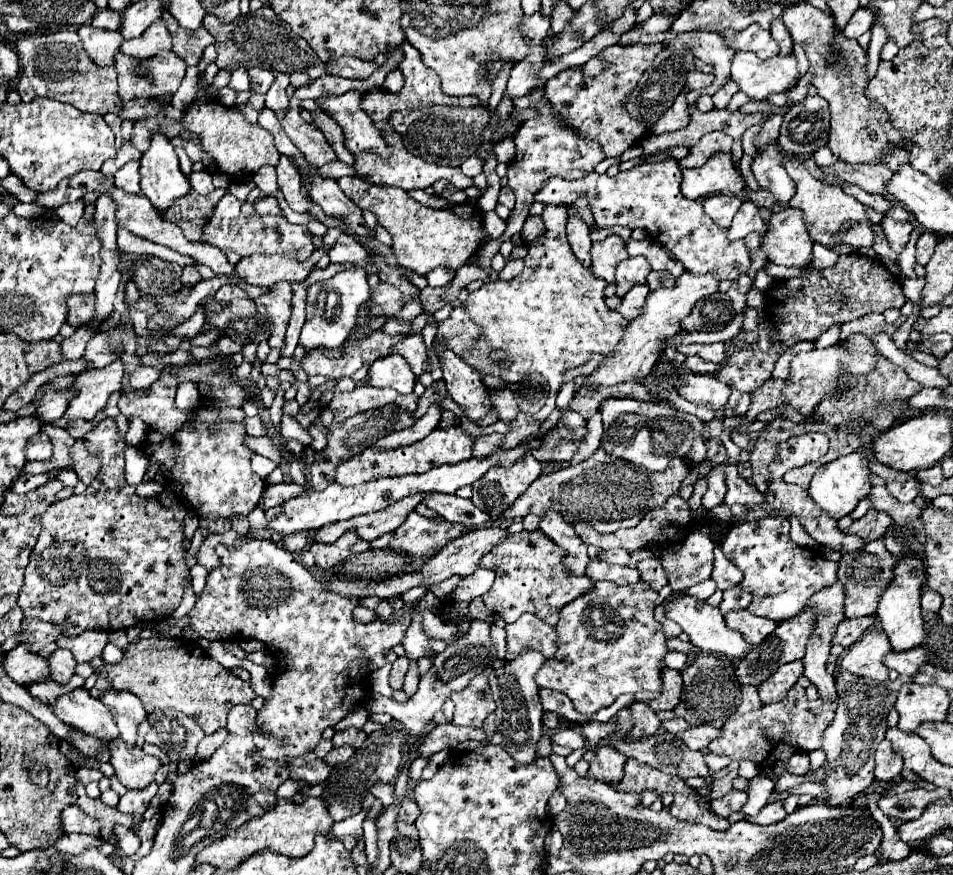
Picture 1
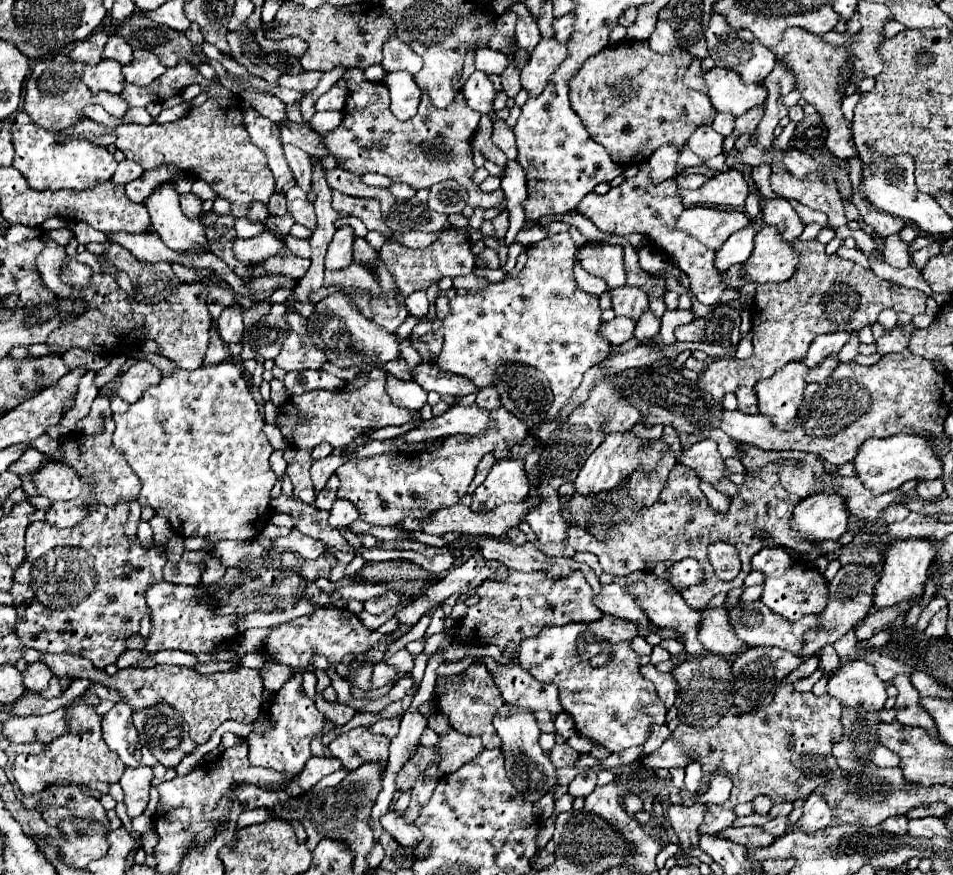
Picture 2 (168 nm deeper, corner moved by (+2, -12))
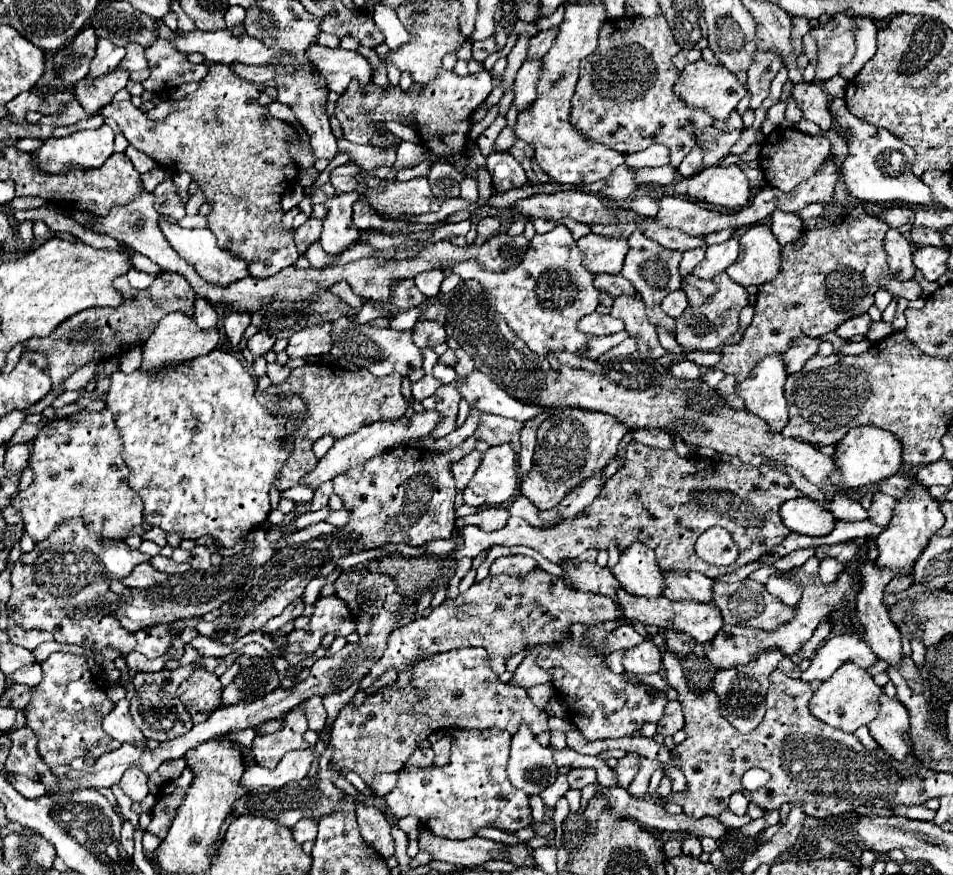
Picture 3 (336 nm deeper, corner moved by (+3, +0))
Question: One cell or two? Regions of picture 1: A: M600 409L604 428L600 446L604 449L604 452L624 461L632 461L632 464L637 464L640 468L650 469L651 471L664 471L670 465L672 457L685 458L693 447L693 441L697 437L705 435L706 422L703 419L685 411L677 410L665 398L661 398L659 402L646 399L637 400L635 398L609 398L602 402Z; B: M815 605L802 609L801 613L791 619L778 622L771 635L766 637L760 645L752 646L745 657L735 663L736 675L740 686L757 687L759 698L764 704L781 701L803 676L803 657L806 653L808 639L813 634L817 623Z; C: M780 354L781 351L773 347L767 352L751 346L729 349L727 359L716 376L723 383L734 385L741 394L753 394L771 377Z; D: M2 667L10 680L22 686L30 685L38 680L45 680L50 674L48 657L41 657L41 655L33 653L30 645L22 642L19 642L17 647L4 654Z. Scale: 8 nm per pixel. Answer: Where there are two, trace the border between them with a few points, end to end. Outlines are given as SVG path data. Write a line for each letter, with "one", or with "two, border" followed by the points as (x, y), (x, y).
A: one
B: two, border (801, 660), (784, 662), (757, 687)
C: one
D: one

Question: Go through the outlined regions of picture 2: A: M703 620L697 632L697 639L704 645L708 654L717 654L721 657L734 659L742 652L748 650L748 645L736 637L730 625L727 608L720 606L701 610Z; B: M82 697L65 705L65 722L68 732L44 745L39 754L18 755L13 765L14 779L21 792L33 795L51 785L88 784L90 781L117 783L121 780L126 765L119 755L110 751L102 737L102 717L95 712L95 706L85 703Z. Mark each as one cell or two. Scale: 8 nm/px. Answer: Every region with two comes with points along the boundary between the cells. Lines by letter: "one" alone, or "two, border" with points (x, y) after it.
A: one
B: one

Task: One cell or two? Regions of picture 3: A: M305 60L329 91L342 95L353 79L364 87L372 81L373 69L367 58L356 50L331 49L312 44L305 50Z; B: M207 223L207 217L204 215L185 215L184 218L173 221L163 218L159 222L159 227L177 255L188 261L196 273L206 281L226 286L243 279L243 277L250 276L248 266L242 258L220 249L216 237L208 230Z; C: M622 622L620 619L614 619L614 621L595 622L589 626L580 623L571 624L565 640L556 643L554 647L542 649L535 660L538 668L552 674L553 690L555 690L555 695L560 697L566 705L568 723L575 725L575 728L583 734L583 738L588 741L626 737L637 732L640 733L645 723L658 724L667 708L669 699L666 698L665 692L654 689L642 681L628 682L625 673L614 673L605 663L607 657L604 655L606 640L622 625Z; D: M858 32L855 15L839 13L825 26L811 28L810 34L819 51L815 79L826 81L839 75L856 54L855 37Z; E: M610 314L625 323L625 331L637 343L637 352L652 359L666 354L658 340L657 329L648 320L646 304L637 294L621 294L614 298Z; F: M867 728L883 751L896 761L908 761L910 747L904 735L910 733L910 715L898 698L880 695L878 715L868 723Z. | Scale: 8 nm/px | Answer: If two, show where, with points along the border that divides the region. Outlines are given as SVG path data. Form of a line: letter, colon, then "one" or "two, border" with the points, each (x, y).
A: one
B: two, border (171, 222), (178, 223), (182, 227), (206, 228)
C: one
D: one
E: one
F: one

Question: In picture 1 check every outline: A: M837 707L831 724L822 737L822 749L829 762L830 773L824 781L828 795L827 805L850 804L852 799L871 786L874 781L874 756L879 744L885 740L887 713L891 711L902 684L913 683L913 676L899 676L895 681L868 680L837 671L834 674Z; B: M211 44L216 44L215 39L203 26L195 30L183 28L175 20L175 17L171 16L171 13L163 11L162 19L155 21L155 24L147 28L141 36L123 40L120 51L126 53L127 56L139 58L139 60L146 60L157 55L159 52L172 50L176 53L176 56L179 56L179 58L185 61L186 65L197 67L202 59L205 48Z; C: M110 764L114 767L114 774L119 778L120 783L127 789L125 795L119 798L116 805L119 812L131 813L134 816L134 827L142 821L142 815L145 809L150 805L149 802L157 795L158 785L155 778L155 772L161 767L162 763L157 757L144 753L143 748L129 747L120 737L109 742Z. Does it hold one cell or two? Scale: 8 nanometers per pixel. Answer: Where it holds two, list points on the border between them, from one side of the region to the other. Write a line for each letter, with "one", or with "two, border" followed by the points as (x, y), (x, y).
A: one
B: two, border (162, 17), (171, 37), (172, 49)
C: two, border (154, 780), (143, 788), (129, 788), (127, 790)

